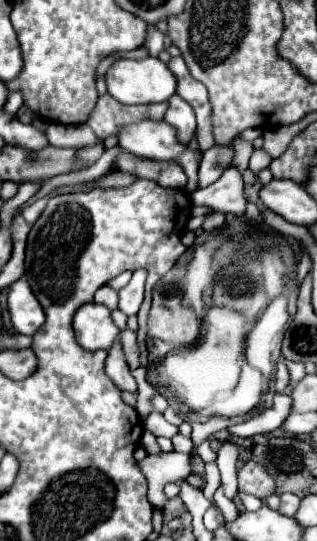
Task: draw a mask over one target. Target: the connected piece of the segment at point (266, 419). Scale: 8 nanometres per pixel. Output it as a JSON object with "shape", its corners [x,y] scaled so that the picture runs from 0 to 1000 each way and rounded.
{"shape":[[[871,730],[864,749],[852,756],[814,763],[808,771],[782,774],[776,782],[751,782],[751,786],[719,789],[719,800],[738,808],[801,808],[801,804],[852,800],[896,782],[909,763],[915,763],[915,734],[909,730]]]}

